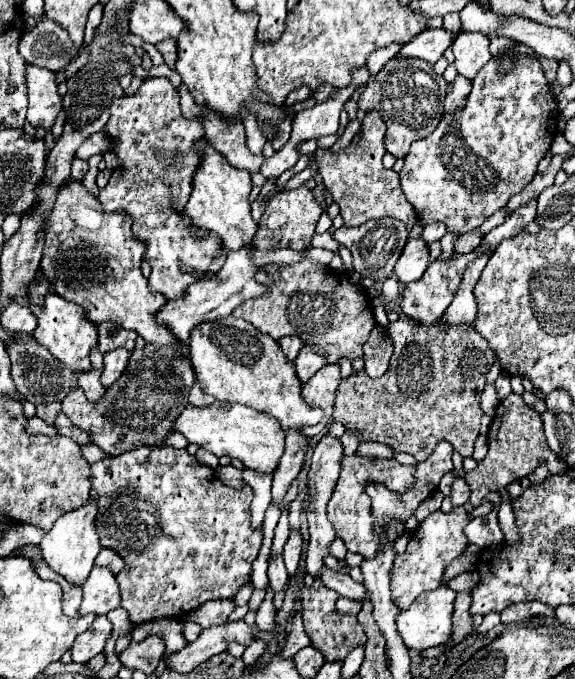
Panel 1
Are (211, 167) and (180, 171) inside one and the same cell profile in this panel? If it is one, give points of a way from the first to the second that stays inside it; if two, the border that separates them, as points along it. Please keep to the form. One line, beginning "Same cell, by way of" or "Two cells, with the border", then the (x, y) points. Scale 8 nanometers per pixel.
Two cells, with the border (189, 198), (189, 193), (192, 193), (193, 173), (197, 172), (197, 167), (201, 164), (202, 155), (200, 151), (197, 151), (197, 142)

